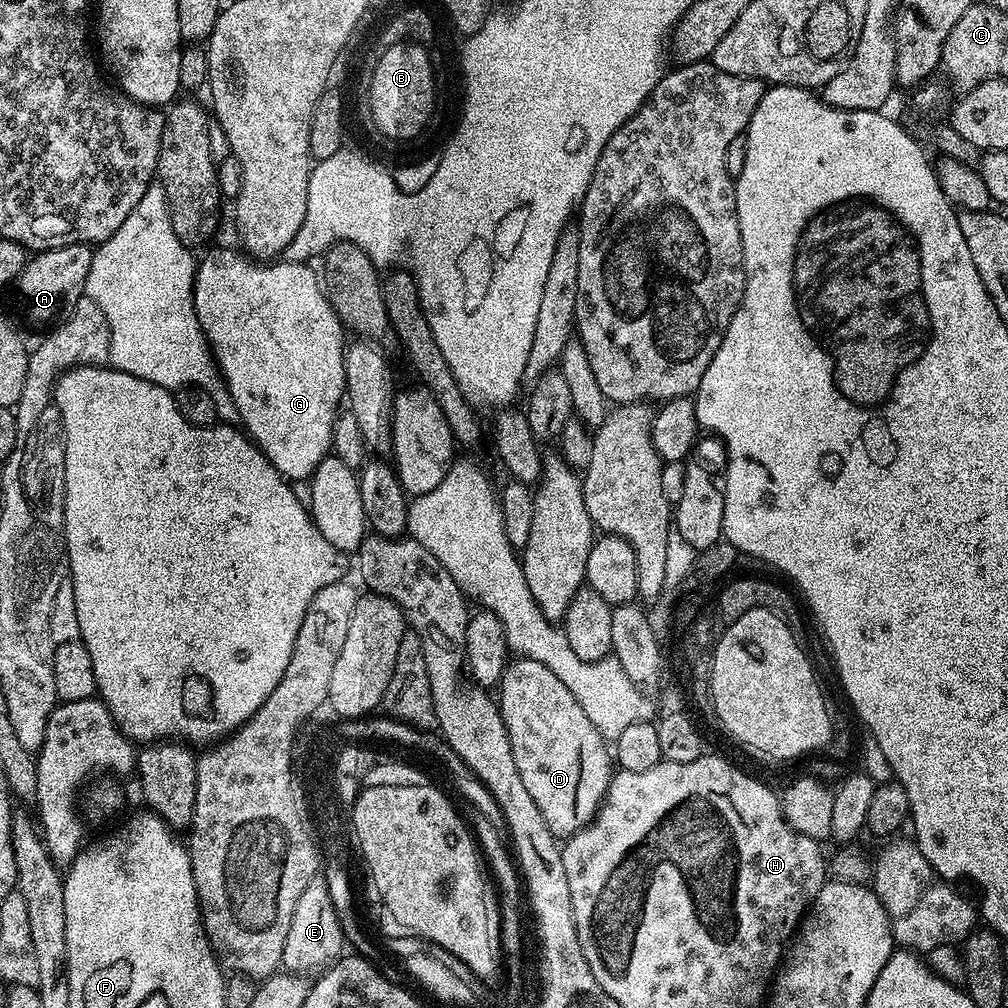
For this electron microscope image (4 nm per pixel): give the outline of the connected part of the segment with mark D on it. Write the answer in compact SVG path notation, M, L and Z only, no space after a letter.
M513 659L500 675L498 691L500 717L508 731L514 766L518 766L518 775L526 785L530 798L534 798L538 810L542 810L546 826L550 826L550 830L558 838L567 838L575 832L581 832L600 811L614 775L614 756L604 735L597 730L594 722L590 722L590 718L586 718L586 710L578 706L578 698L574 698L574 694L566 690L566 685L558 679L558 674L546 670L542 662Z

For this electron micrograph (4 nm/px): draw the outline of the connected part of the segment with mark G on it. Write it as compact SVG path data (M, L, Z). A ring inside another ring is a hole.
M220 248L213 256L201 259L196 265L196 277L194 278L194 310L198 322L204 331L204 339L210 345L210 351L216 361L220 375L224 377L224 385L228 387L232 395L234 406L238 410L243 427L247 435L251 437L257 448L264 453L266 459L284 475L285 480L295 482L307 481L318 465L324 461L325 456L332 452L332 427L336 417L342 408L342 401L346 396L346 378L344 377L344 340L345 325L339 314L332 308L332 303L324 295L321 281L308 269L304 262L257 262L255 259L246 258L243 251L235 252L232 248Z

